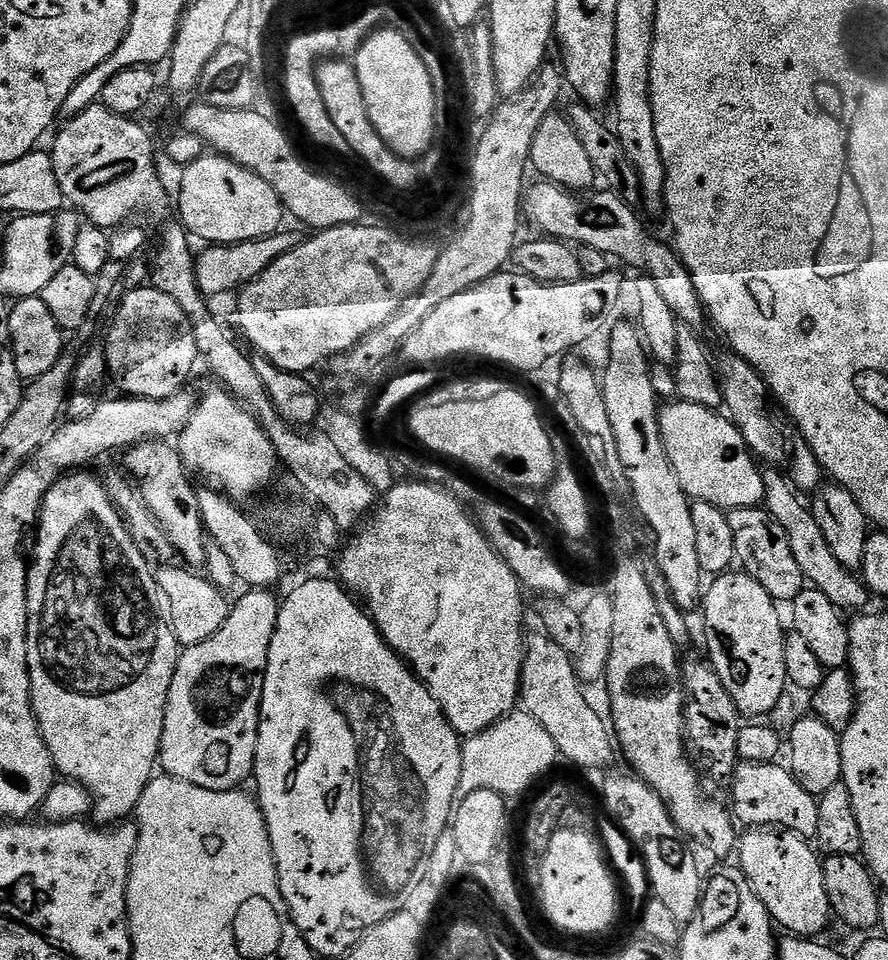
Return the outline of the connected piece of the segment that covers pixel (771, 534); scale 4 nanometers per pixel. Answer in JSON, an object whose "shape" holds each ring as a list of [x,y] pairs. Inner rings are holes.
{"shape":[[[763,507],[734,508],[728,512],[730,530],[734,530],[734,550],[739,567],[752,576],[777,602],[794,602],[806,587],[806,581],[794,553],[790,551],[790,542],[786,530],[774,522],[774,518]]]}

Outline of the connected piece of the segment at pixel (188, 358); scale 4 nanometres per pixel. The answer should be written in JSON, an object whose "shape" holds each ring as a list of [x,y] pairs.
{"shape":[[[151,286],[125,291],[119,300],[115,305],[116,317],[102,343],[104,361],[108,364],[107,375],[116,376],[124,391],[121,393],[137,400],[161,400],[185,391],[187,384],[184,383],[198,365],[200,351],[194,342],[192,324],[188,316],[182,314],[182,306]]]}

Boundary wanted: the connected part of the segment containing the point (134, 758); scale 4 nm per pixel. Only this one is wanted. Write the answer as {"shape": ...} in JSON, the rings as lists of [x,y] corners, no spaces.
{"shape":[[[65,474],[56,481],[44,499],[44,506],[40,510],[40,519],[38,521],[38,529],[40,533],[36,536],[36,549],[31,549],[30,563],[28,565],[28,673],[30,674],[30,690],[32,691],[32,709],[36,715],[36,721],[40,727],[42,738],[46,742],[46,746],[50,750],[50,758],[56,763],[57,773],[61,777],[69,780],[75,780],[81,784],[84,789],[92,795],[91,819],[100,826],[115,826],[121,822],[127,821],[129,817],[135,813],[138,802],[142,798],[142,794],[148,791],[148,785],[153,783],[154,773],[158,768],[160,758],[160,743],[162,742],[162,730],[164,729],[164,719],[166,718],[166,702],[170,694],[170,682],[174,682],[174,670],[180,661],[180,653],[182,645],[176,640],[175,632],[172,629],[169,617],[165,615],[162,609],[165,607],[165,598],[160,592],[159,584],[156,581],[157,573],[154,568],[148,565],[148,560],[144,557],[145,549],[136,543],[135,538],[129,534],[128,525],[124,522],[124,517],[117,510],[115,502],[113,502],[109,489],[106,484],[100,480],[95,480],[92,476],[76,476],[80,474]]]}

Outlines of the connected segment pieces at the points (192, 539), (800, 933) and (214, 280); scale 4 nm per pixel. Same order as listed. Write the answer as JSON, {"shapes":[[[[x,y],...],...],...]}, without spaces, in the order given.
{"shapes":[[[[147,440],[136,445],[134,448],[127,449],[126,456],[128,456],[129,472],[127,475],[131,477],[136,487],[140,489],[146,506],[152,511],[154,518],[162,526],[162,530],[168,538],[171,549],[176,550],[177,554],[185,560],[183,563],[189,569],[202,569],[200,567],[208,560],[208,544],[210,548],[210,540],[205,533],[202,514],[198,506],[198,498],[196,497],[198,491],[197,485],[192,485],[191,478],[193,479],[193,477],[190,475],[184,460],[180,457],[179,451],[167,440]]],[[[756,826],[739,837],[738,856],[739,852],[739,871],[748,879],[773,921],[785,928],[785,933],[797,938],[816,938],[821,935],[819,932],[827,930],[828,919],[833,919],[834,913],[826,894],[824,865],[817,849],[805,837],[797,832]]],[[[301,229],[298,230],[281,230],[266,238],[205,247],[205,252],[196,256],[196,281],[201,293],[205,297],[213,298],[212,296],[224,296],[227,292],[235,293],[247,286],[251,280],[261,276],[271,264],[278,262],[278,258],[290,254],[290,250],[304,244],[305,233]]]]}

